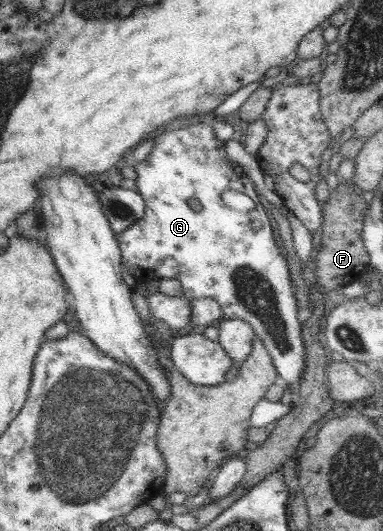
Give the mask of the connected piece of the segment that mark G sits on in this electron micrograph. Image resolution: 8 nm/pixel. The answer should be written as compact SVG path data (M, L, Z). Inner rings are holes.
M200 122L200 124L186 124L180 129L166 127L164 132L154 140L156 144L154 145L154 148L152 148L152 152L150 152L149 156L142 162L134 164L135 171L138 175L135 179L137 184L136 191L138 191L138 194L140 194L144 199L145 213L140 220L134 223L134 226L130 226L126 228L125 231L122 231L122 234L116 235L121 250L121 267L129 269L129 272L134 278L142 281L146 281L148 278L160 277L162 279L177 279L182 284L183 294L188 299L205 297L215 299L220 304L225 319L242 319L250 324L254 329L256 338L264 344L264 347L271 355L274 367L283 379L283 383L285 383L286 387L296 389L301 378L301 373L305 371L305 345L304 339L302 338L302 323L298 320L298 303L296 302L296 297L292 290L292 284L290 283L288 262L286 261L286 258L282 256L282 251L280 251L274 241L274 228L272 228L269 217L266 211L264 211L264 206L260 201L258 201L258 194L254 183L250 178L248 178L242 166L239 166L228 157L224 150L225 142L216 138L214 130L210 124L206 124L205 122ZM228 189L234 189L235 191L250 196L256 203L254 209L248 211L248 213L241 213L240 211L234 211L230 209L229 206L226 206L221 199L221 195ZM190 199L197 199L202 205L202 209L200 209L200 211L193 211L190 205L188 205ZM254 220L258 220L262 224L262 229L259 231L252 229L252 222Z

